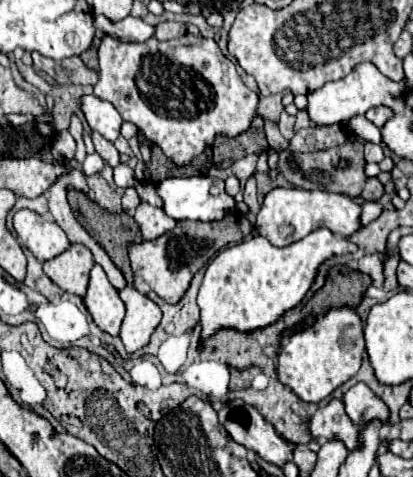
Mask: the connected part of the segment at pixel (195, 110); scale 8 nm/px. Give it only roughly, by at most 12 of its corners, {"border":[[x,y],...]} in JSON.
{"border":[[104,36],[94,96],[186,166],[258,94],[214,40]]}

